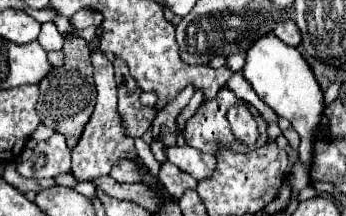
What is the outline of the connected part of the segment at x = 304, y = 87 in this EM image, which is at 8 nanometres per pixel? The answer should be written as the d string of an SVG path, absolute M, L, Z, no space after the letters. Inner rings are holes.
M273 35L261 37L247 51L247 63L243 67L243 77L251 83L253 91L261 97L261 101L269 105L277 117L287 119L293 125L293 129L301 135L299 159L309 165L313 157L313 133L323 117L325 101L323 101L323 91L311 67L303 59L303 55L295 47L283 45Z

